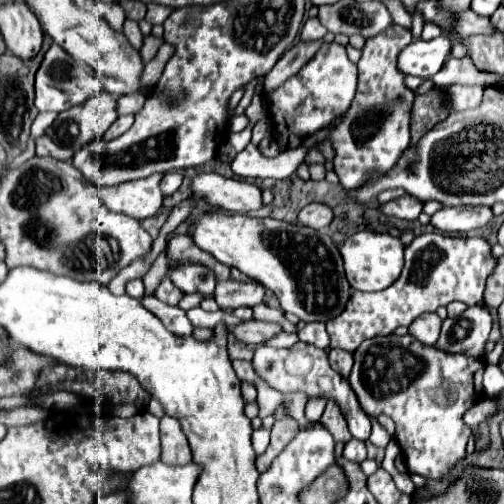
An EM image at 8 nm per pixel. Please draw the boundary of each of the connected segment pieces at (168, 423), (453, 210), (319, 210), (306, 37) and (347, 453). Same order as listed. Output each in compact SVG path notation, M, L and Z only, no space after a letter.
M164 415L160 419L160 439L162 439L162 455L160 455L162 463L184 465L192 461L188 441L180 429L180 423L174 417Z
M442 207L430 217L430 225L442 233L460 233L480 229L490 219L490 207Z
M310 203L298 213L298 223L312 227L312 229L322 229L332 221L332 209L320 203Z
M314 17L314 19L308 19L308 21L302 25L300 41L316 41L316 39L322 39L324 35L326 35L326 27L320 25L320 21Z
M350 439L344 447L344 459L348 461L354 461L354 463L362 463L366 459L366 445L364 441L358 441L358 439Z

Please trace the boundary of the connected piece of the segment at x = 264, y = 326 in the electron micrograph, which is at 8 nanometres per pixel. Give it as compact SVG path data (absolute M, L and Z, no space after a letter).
M246 321L240 325L228 327L228 333L232 333L238 341L250 343L250 345L260 345L280 331L282 329L276 323L264 323L264 321Z

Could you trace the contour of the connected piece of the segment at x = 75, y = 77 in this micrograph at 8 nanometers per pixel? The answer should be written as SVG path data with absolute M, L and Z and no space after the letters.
M52 43L52 47L44 55L40 69L36 71L36 101L34 101L34 105L40 113L44 113L44 111L62 113L68 107L84 103L88 97L96 95L100 89L102 89L102 85L96 79L96 75L88 73L64 49L60 49L56 43Z

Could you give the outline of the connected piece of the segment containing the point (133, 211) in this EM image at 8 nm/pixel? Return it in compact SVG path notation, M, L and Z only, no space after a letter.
M152 173L144 179L100 187L100 197L110 211L124 213L134 219L146 219L158 213L164 195L159 187L162 173Z

